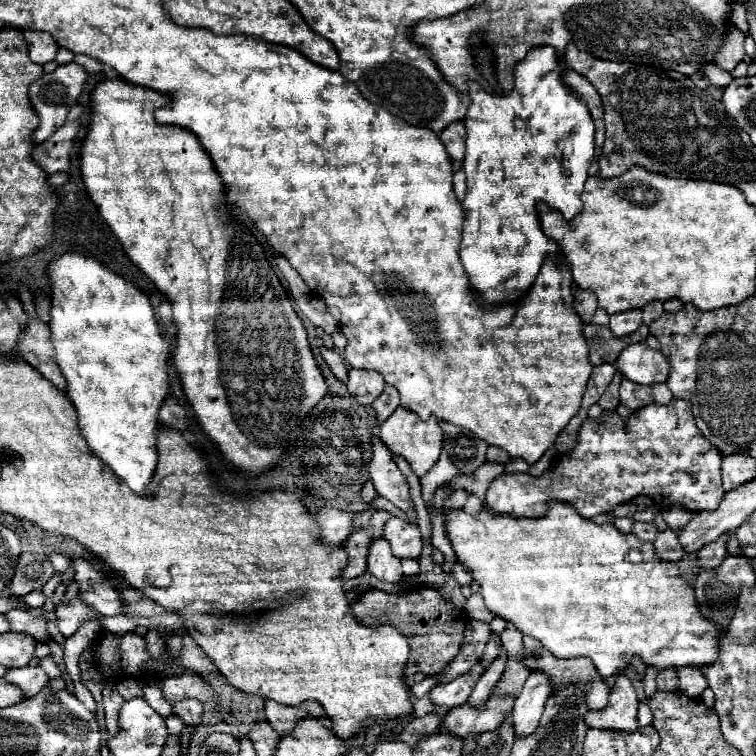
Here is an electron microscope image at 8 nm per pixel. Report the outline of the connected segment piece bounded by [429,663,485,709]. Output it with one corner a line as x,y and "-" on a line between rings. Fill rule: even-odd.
479,663
467,673
467,675
461,675
457,677
455,681
451,683
443,683
443,685
435,685
429,693
429,699
433,705
437,707
445,707
445,709
453,709
453,707
459,707
467,701
467,697
471,695
479,675
485,671
485,667
481,667

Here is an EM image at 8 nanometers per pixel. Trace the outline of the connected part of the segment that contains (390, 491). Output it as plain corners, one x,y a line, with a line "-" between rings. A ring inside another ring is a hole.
375,435
375,447
371,453
373,453
373,457
371,457
371,463
367,465
367,471
369,471
369,477
371,477
377,493
381,497
389,499
399,509
403,509
413,521
417,521
413,501
409,497
409,483
407,483
405,475
397,469
389,449
377,435

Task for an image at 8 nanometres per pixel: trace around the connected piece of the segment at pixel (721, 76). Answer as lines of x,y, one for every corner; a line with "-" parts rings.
707,63
707,65
703,65
701,73
703,73
713,85
717,85
717,87
723,87
723,85
727,85
727,83
733,79
731,73
719,69
715,63

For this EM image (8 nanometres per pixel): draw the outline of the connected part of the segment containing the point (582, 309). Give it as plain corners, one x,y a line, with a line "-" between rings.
577,291
575,293
575,301
573,301
573,309
575,313
581,317
583,323
589,323
591,321
591,315
597,311
597,299
595,295
589,291

